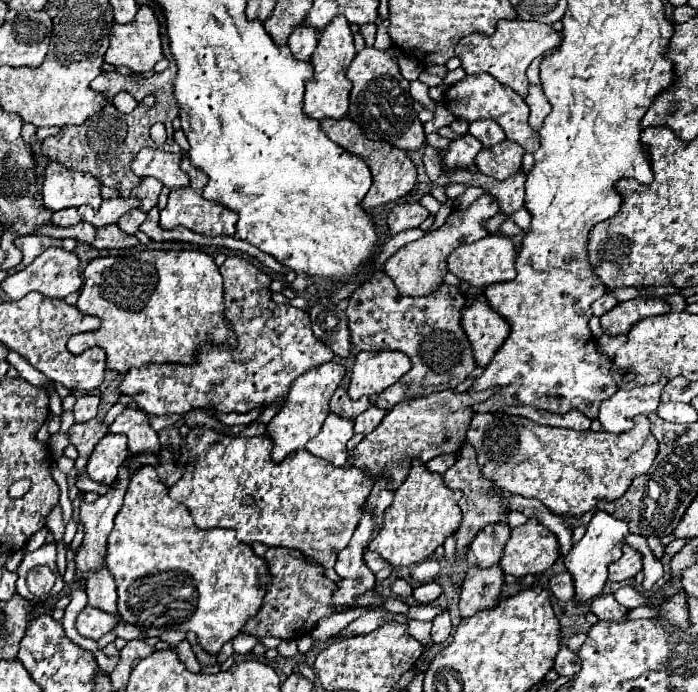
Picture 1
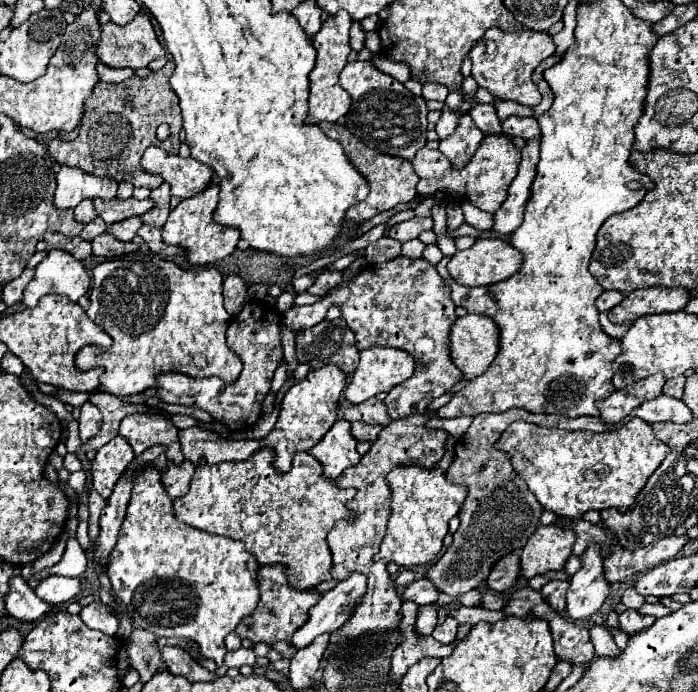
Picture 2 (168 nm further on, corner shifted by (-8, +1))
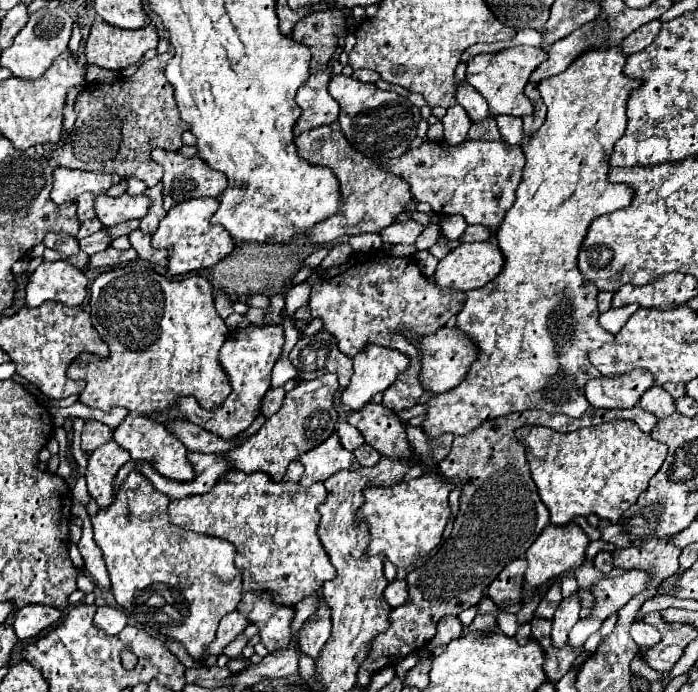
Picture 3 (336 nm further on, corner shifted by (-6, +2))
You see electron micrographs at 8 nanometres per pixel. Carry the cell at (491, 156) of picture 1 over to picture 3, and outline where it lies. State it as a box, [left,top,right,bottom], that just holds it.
[378,140,525,230]

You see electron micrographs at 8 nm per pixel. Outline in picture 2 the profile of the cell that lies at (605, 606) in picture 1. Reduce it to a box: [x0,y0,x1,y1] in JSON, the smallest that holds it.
[620,609,656,633]

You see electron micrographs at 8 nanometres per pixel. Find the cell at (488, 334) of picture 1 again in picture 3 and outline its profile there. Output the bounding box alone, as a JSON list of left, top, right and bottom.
[418,326,478,392]

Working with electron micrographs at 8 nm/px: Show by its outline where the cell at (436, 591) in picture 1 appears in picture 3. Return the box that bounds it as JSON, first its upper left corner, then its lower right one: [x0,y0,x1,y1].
[384,580,408,608]

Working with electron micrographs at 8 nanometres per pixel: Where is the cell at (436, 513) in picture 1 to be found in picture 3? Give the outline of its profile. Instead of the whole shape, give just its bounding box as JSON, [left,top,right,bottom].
[360,472,456,568]

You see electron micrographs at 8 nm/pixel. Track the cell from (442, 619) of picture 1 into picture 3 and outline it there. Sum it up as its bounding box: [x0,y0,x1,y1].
[424,616,464,650]

